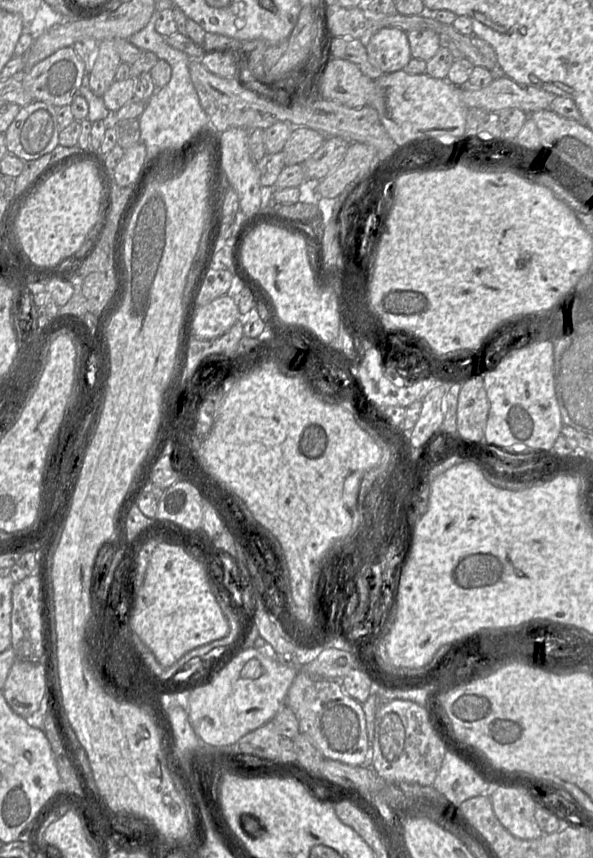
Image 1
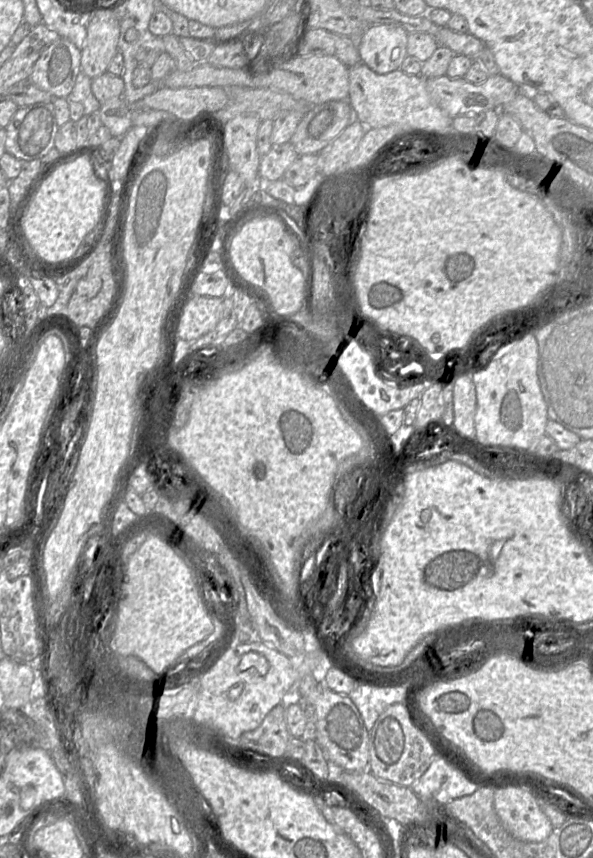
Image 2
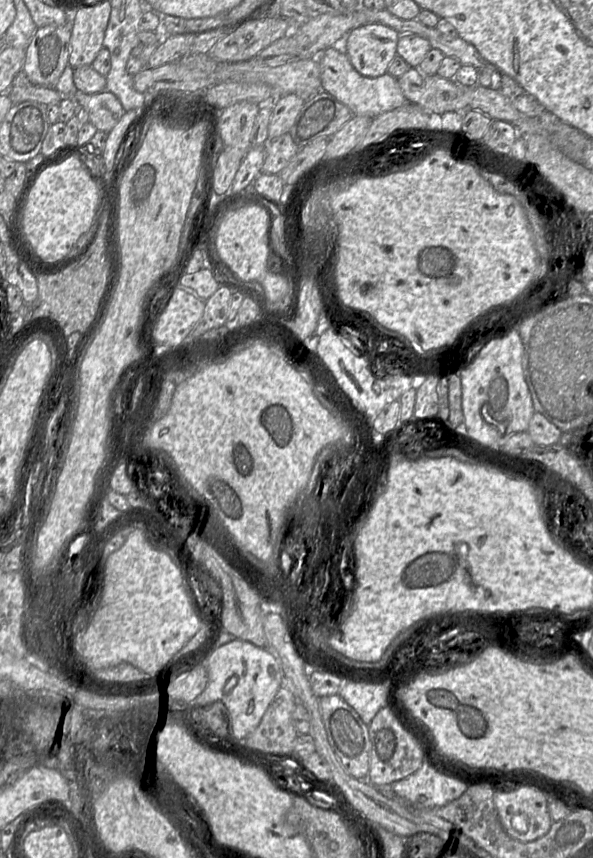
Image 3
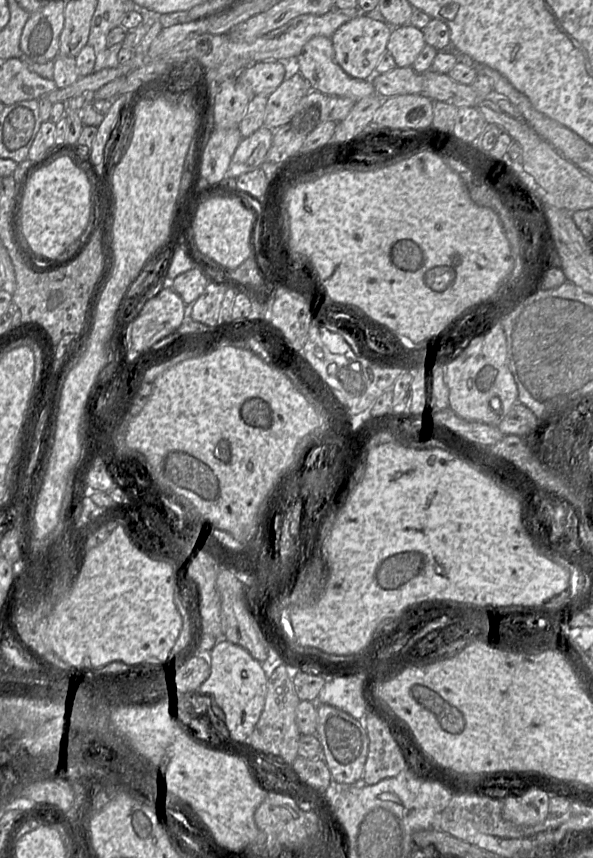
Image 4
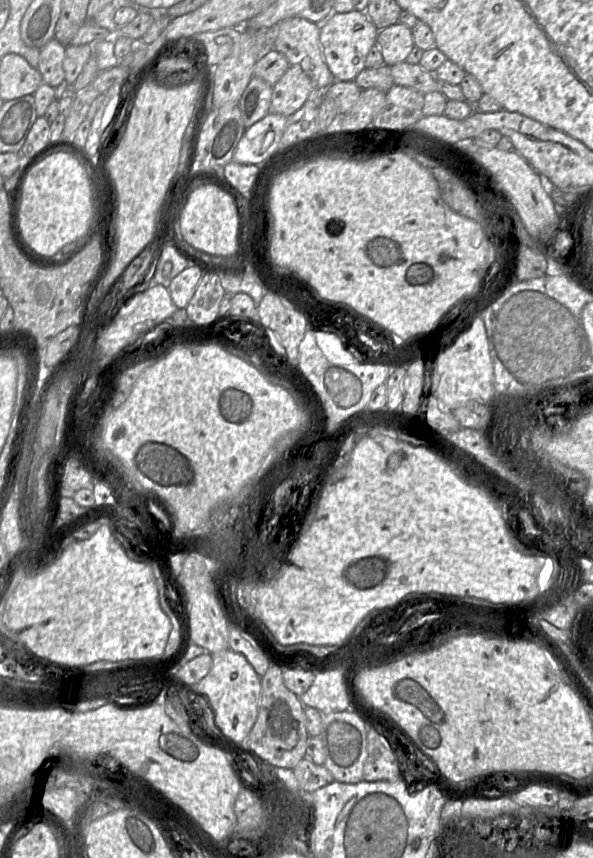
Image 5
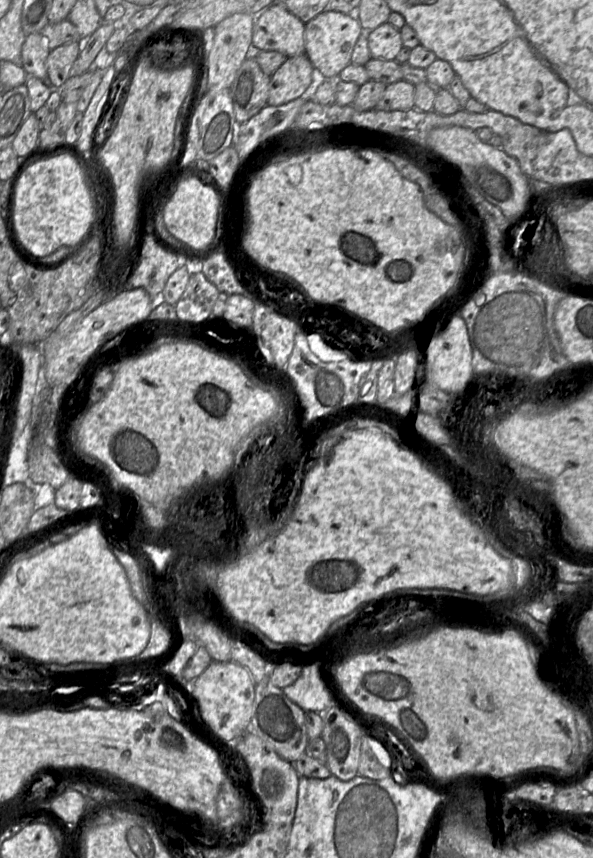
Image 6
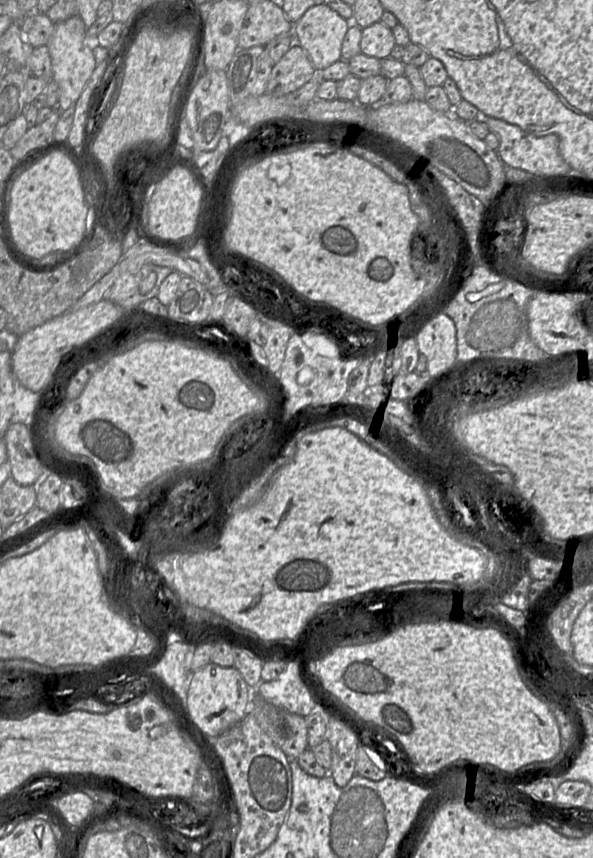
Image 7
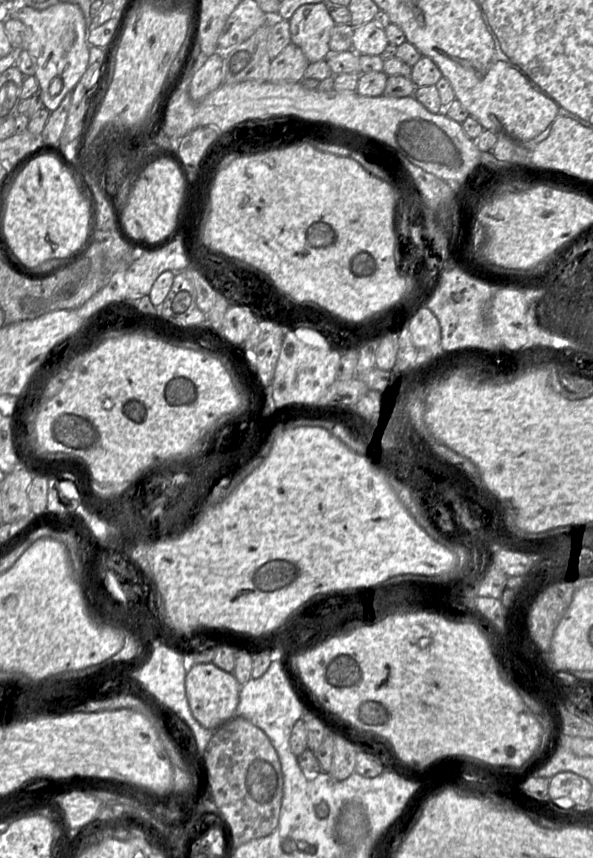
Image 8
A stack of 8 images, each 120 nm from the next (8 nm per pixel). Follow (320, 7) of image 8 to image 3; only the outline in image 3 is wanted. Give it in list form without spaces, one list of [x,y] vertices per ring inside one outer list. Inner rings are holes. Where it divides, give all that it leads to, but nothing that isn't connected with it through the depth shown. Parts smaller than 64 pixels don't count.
[[[371,22],[350,31],[341,48],[361,75],[375,78],[387,73],[397,54],[399,37],[400,33],[395,29]]]

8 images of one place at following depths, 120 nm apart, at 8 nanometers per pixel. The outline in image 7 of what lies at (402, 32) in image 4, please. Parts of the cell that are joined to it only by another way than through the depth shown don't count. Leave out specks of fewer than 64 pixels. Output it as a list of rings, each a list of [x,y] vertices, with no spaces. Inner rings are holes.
[[[379,21],[362,29],[361,52],[378,59],[389,58],[396,42],[392,29]]]

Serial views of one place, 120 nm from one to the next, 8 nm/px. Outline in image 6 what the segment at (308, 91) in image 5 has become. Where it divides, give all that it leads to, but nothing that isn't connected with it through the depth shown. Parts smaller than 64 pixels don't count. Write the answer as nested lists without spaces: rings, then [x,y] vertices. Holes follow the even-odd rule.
[[[305,54],[288,57],[270,77],[267,105],[279,106],[300,97],[315,80],[315,69]]]

